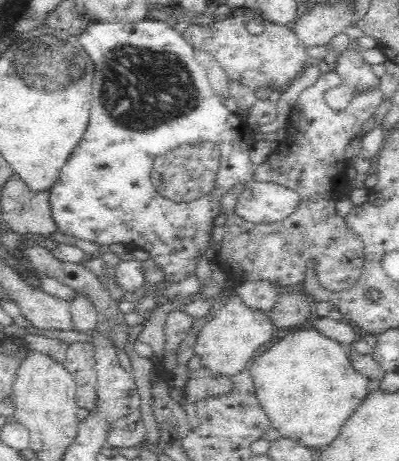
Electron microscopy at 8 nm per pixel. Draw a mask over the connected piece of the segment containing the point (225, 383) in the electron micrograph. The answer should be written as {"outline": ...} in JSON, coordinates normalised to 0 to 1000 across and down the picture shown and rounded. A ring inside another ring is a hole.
{"outline":[[[509,800],[479,803],[474,826],[469,829],[469,881],[461,892],[471,898],[471,920],[479,933],[496,918],[491,900],[491,876],[514,870],[519,863],[556,861],[584,846],[584,829],[564,820],[524,822]]]}

